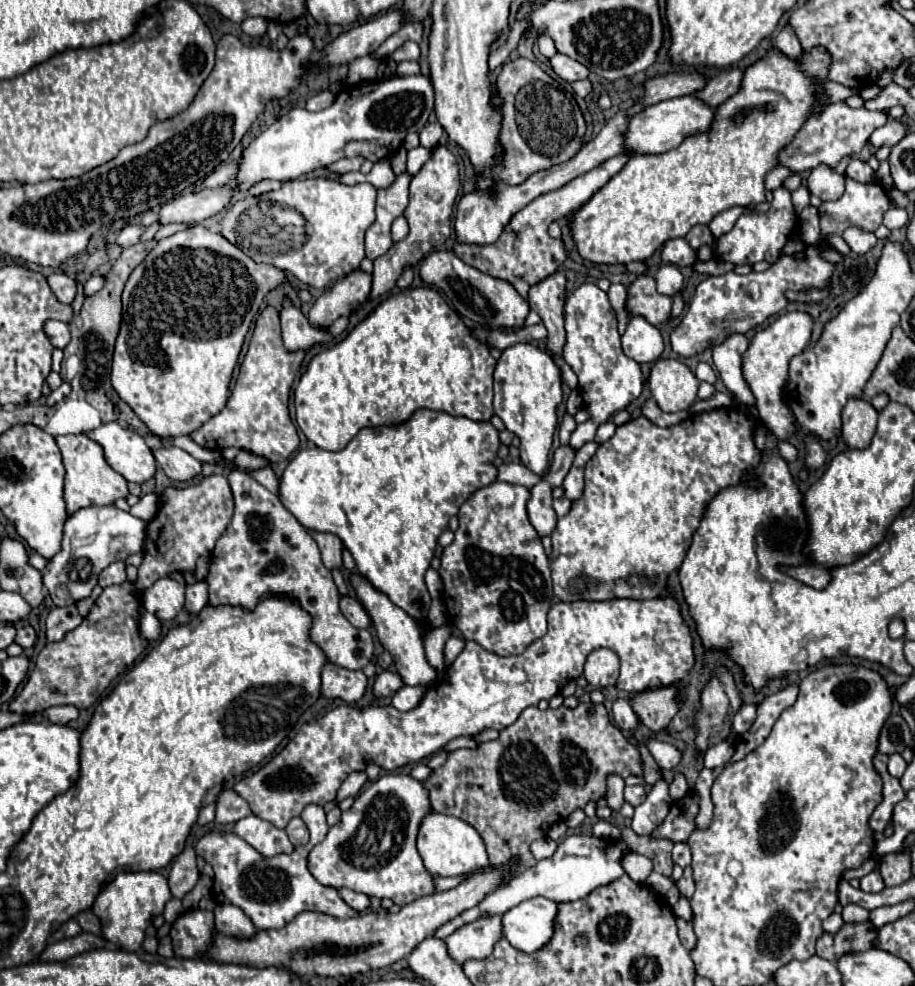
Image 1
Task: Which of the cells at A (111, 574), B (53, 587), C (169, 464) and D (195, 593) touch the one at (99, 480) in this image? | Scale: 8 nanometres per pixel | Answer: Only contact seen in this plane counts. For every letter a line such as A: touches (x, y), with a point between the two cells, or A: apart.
A: apart
B: touches (90, 506)
C: apart
D: apart

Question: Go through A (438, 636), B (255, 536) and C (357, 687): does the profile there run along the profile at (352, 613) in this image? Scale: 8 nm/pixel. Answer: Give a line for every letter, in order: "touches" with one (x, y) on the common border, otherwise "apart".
A: apart
B: touches (347, 618)
C: apart

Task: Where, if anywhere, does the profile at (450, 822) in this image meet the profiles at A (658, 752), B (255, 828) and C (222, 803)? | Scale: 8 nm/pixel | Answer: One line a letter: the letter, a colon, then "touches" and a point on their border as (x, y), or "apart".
A: apart
B: apart
C: apart

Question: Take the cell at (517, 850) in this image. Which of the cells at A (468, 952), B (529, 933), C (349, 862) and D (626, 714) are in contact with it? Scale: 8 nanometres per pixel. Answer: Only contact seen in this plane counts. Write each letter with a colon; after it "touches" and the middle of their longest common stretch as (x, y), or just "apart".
A: apart
B: apart
C: touches (427, 795)
D: touches (614, 722)

